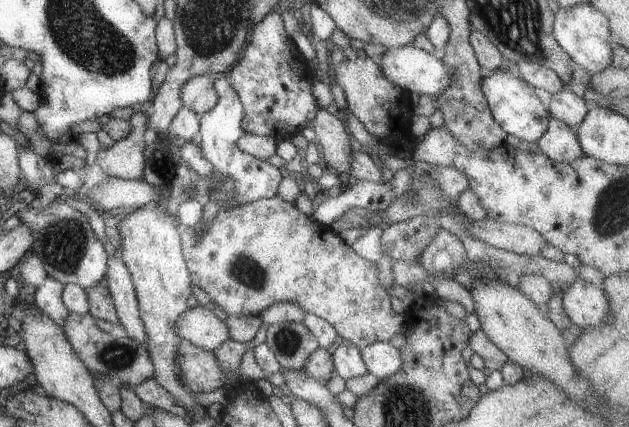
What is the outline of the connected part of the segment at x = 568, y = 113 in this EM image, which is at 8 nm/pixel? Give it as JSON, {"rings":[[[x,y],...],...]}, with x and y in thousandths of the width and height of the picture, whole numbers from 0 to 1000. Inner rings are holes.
{"rings":[[[895,208],[874,227],[870,251],[878,279],[898,286],[905,297],[916,297],[928,283],[940,246],[930,230]]]}

